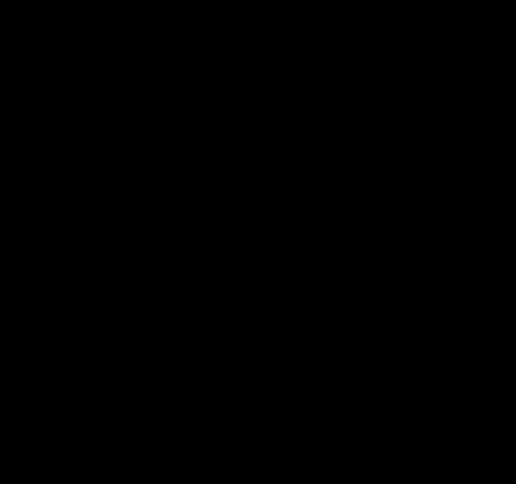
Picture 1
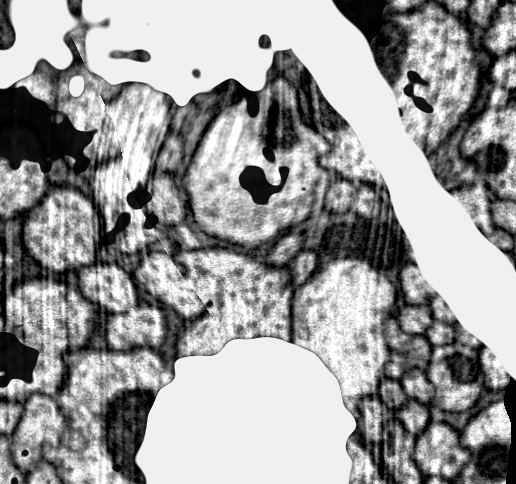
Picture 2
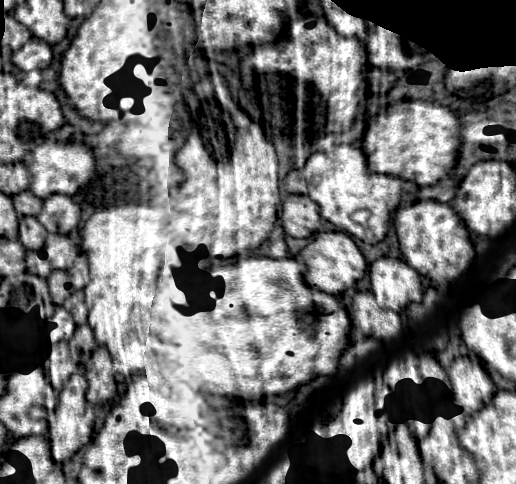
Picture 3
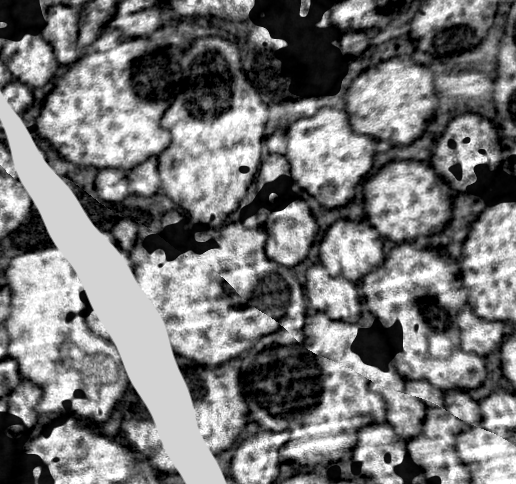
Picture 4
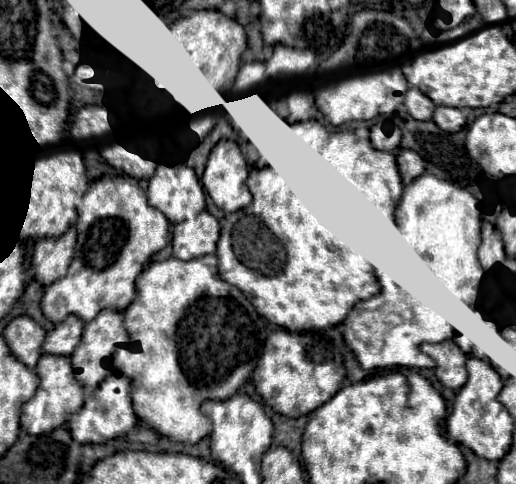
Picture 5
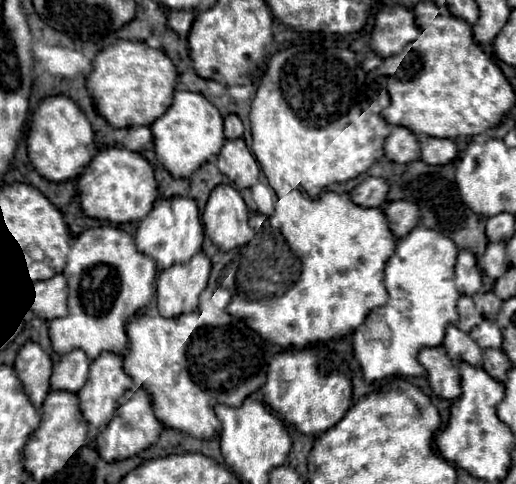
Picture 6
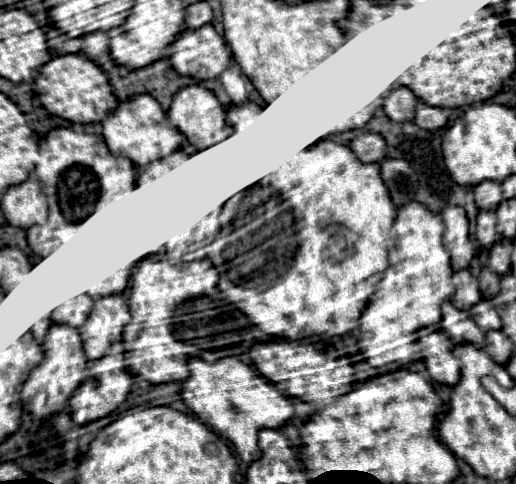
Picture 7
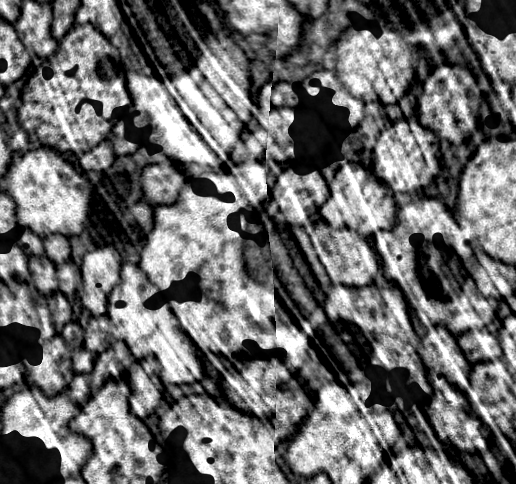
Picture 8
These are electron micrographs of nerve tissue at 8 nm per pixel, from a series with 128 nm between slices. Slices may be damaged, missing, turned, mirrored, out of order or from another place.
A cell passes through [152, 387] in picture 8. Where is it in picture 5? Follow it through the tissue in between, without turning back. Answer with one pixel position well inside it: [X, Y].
[451, 360]

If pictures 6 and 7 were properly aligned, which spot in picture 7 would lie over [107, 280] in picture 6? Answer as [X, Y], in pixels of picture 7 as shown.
[85, 183]

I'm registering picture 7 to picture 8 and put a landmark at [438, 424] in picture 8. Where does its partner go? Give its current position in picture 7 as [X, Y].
[123, 387]

